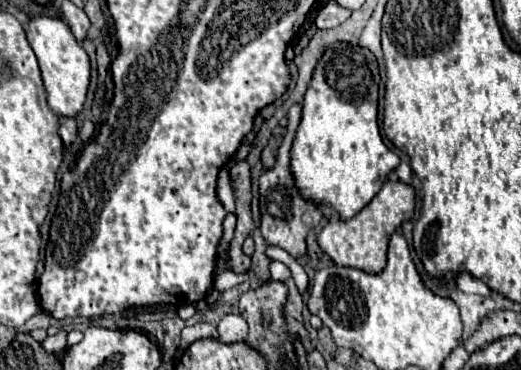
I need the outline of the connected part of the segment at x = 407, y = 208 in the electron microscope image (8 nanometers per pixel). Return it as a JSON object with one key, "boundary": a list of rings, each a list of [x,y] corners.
{"boundary":[[[387,181],[383,189],[349,221],[331,221],[323,227],[317,241],[319,247],[341,267],[355,267],[365,273],[381,273],[387,263],[389,237],[409,221],[415,211],[415,191],[411,185],[401,181]]]}

